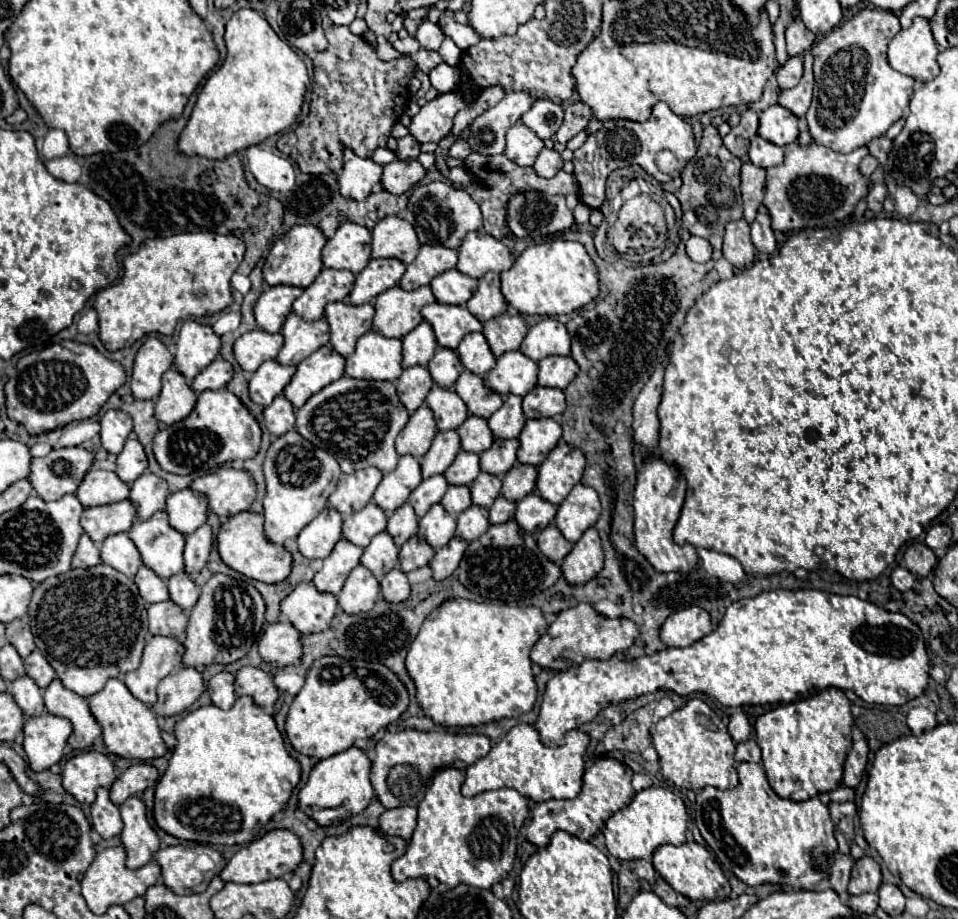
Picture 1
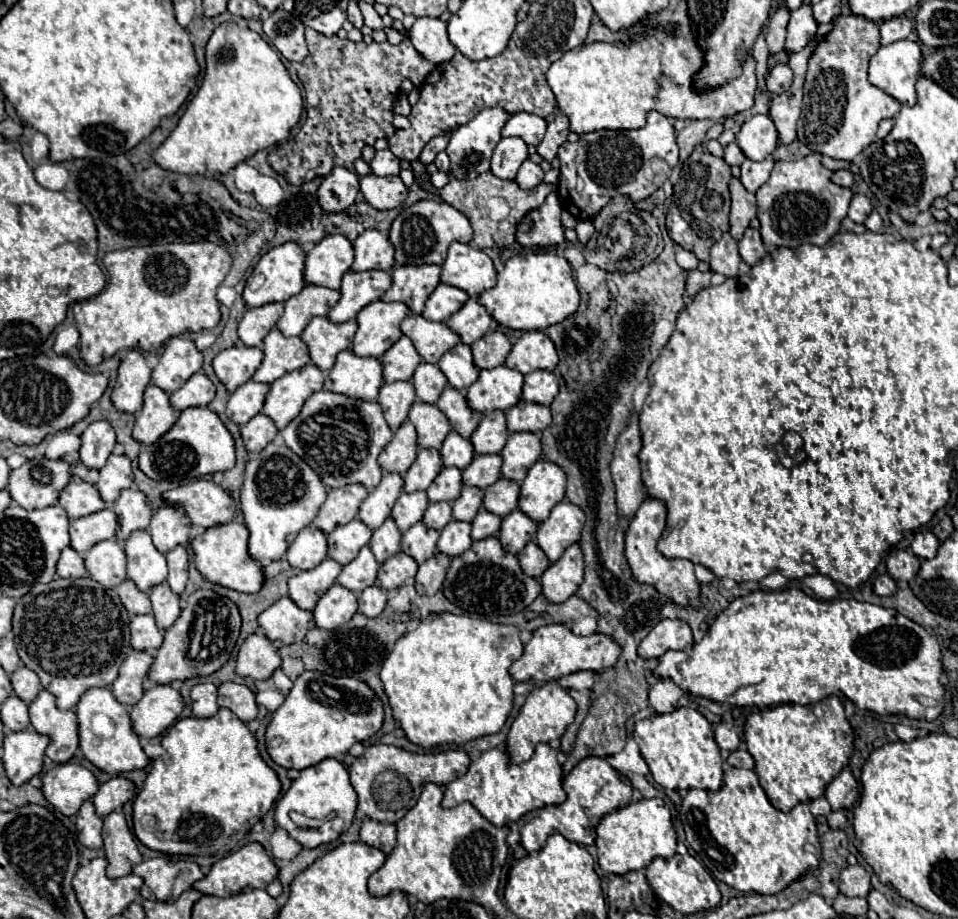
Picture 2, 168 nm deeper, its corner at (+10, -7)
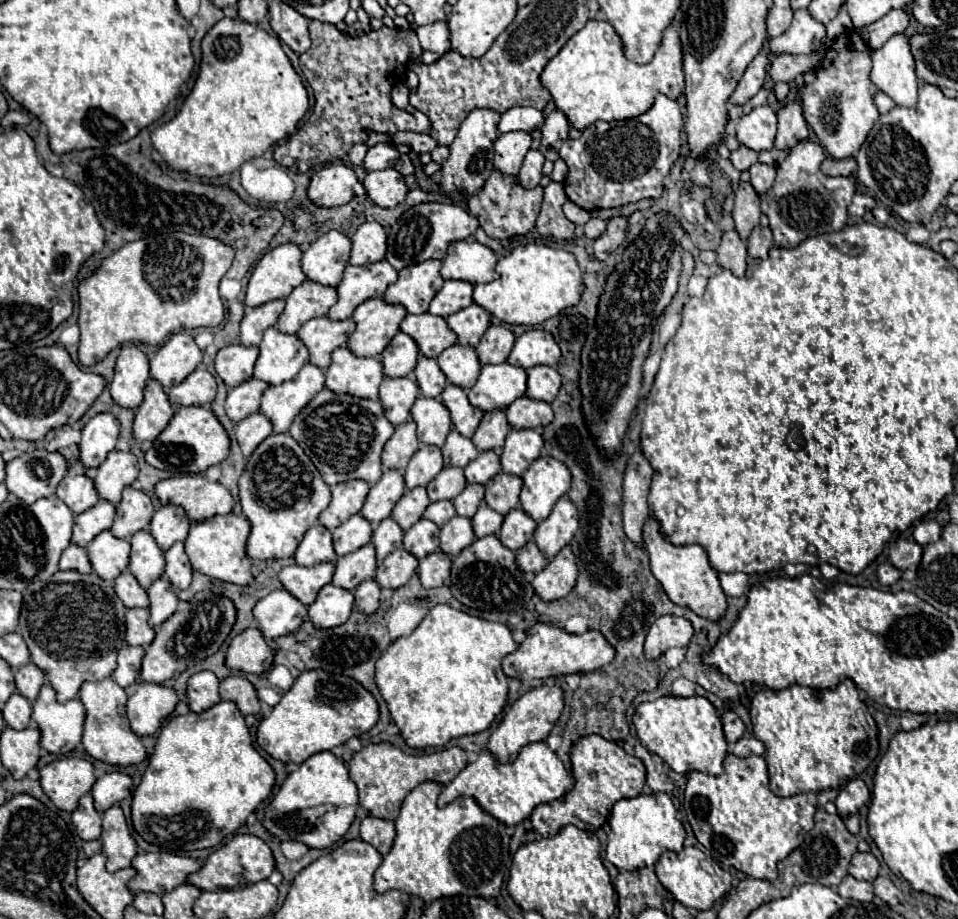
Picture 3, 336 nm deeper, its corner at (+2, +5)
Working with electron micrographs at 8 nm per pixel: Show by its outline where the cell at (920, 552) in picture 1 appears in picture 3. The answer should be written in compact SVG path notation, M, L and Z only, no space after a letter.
M897 539L891 547L889 547L889 561L899 569L917 569L919 561L921 561L921 545L917 545L915 541L907 541L907 539Z

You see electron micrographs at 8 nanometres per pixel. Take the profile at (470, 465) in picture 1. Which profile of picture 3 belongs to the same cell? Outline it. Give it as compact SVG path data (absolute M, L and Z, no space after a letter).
M447 467L443 469L429 485L427 493L431 501L441 499L455 499L465 489L465 475L461 467Z

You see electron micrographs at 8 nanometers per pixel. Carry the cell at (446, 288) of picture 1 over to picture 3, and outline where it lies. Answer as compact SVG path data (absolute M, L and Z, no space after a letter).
M445 281L443 289L435 295L429 305L431 315L449 317L473 303L473 285L467 281Z

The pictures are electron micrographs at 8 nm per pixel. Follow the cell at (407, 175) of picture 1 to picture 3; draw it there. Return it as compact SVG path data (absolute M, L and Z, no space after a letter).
M383 169L383 171L369 171L363 187L367 191L367 197L377 203L379 207L393 209L401 201L405 201L407 185L403 181L403 175L395 169Z

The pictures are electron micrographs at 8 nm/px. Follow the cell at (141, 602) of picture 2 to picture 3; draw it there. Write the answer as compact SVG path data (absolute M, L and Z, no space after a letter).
M125 571L121 573L115 583L113 583L113 589L117 593L117 597L123 601L123 605L127 609L133 609L133 607L149 607L149 597L147 597L147 591L137 583L137 579Z

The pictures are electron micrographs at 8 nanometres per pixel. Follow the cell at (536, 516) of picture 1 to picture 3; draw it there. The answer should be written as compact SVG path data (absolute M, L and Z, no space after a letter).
M513 509L505 515L503 527L499 531L499 541L507 547L507 549L521 549L527 541L533 539L533 533L537 529L537 523L523 511L523 509Z

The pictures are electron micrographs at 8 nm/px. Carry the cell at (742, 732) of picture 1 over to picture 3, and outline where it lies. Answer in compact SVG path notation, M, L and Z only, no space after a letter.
M727 711L727 713L723 713L721 721L723 721L723 731L725 731L727 743L735 743L737 739L741 739L741 735L743 735L743 731L745 731L745 725L743 725L743 721L737 717L737 713Z

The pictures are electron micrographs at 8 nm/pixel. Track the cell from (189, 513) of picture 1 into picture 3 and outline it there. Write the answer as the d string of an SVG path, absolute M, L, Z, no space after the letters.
M163 505L159 511L155 511L151 519L151 535L157 541L157 545L167 551L173 543L185 541L189 533L191 521L187 519L185 511L177 505Z

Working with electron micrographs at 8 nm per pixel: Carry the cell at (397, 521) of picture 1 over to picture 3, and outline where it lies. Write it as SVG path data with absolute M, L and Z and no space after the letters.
M391 517L383 519L375 527L375 531L373 531L373 547L375 547L377 563L381 563L391 551L403 547L403 531Z

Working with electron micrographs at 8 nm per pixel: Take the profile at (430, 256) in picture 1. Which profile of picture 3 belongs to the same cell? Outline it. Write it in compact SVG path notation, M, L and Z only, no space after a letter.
M429 259L401 269L397 283L389 285L383 295L383 301L391 305L403 305L411 315L425 313L431 299L443 285L439 269L441 261L437 259Z

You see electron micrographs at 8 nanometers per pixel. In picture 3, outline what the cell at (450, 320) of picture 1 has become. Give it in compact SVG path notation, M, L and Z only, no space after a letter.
M429 313L407 315L399 327L403 333L413 337L419 347L419 353L431 359L437 359L441 351L455 345L457 341L457 335L447 327L445 319Z

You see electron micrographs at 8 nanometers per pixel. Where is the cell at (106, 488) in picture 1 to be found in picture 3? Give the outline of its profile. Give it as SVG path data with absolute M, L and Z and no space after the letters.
M67 475L59 485L55 495L65 501L65 505L75 513L83 513L99 503L99 495L95 491L95 485L85 475Z

